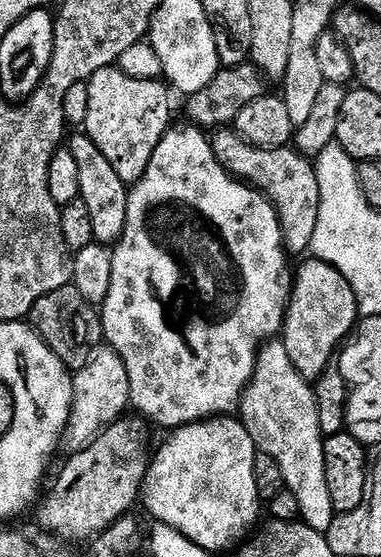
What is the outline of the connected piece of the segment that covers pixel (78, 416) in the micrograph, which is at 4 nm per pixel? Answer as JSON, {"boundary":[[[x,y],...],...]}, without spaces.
{"boundary":[[[101,348],[98,349],[96,355],[93,356],[91,363],[88,364],[87,367],[83,367],[81,369],[78,369],[74,373],[73,378],[73,412],[70,416],[69,420],[69,427],[66,428],[66,435],[65,435],[65,446],[66,449],[69,448],[68,451],[76,452],[81,451],[87,447],[87,445],[90,445],[91,442],[95,441],[101,435],[101,433],[105,432],[106,429],[110,427],[115,421],[122,419],[122,416],[126,413],[124,412],[125,408],[129,408],[130,404],[132,403],[132,400],[130,398],[130,376],[127,374],[126,370],[126,364],[123,362],[122,358],[118,353],[116,352],[116,349],[113,348]]]}

